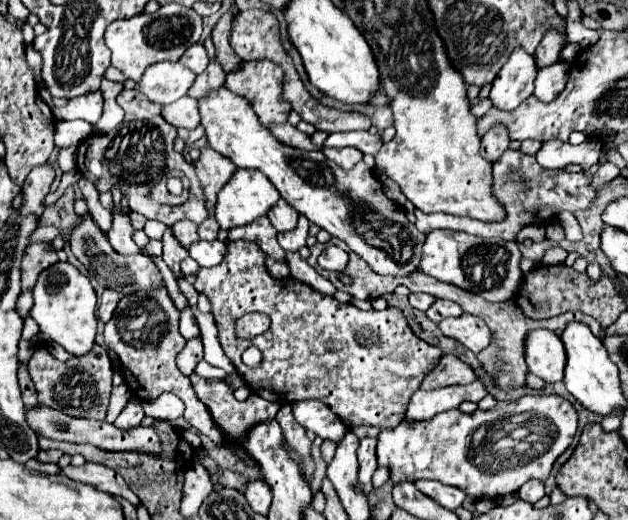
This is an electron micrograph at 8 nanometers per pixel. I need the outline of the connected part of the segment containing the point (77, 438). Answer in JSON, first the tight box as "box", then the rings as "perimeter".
{"box":[26,405,162,455],"perimeter":[[[42,405],[34,407],[32,411],[28,409],[26,417],[28,417],[30,427],[36,433],[48,437],[48,439],[70,441],[70,443],[90,443],[90,445],[104,449],[104,451],[140,451],[140,453],[148,453],[148,455],[162,455],[160,437],[158,437],[154,427],[136,427],[136,429],[130,429],[130,431],[122,431],[122,429],[116,429],[112,423],[106,423],[106,421],[76,419],[76,417],[68,417],[60,411],[42,407]]]}

